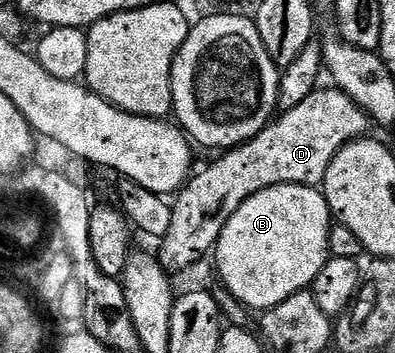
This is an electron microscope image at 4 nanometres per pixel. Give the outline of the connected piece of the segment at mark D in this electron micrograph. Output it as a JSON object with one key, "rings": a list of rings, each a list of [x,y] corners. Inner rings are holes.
{"rings":[[[337,87],[319,88],[312,95],[308,95],[303,103],[285,110],[260,130],[252,140],[223,152],[217,156],[220,158],[204,168],[198,175],[193,174],[186,185],[178,191],[174,199],[176,201],[173,200],[171,206],[170,227],[161,240],[162,253],[160,252],[160,255],[163,262],[170,265],[176,262],[178,257],[188,257],[198,252],[204,243],[208,249],[213,248],[227,223],[229,211],[260,190],[276,185],[321,186],[332,159],[347,144],[344,139],[346,133],[355,133],[358,138],[361,138],[367,134],[365,132],[371,123],[369,114],[366,114],[354,100]]]}

